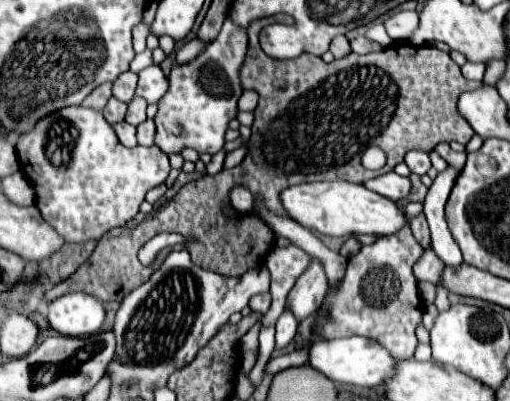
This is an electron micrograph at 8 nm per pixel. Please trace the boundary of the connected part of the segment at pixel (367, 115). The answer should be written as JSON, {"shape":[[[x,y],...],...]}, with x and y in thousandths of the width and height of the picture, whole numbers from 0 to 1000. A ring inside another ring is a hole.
{"shape":[[[500,50],[488,65],[488,125],[480,160],[473,170],[473,209],[476,219],[504,224],[508,264],[504,269],[543,269],[543,274],[512,274],[500,284],[496,314],[512,314],[512,374],[484,379],[480,399],[469,409],[473,454],[496,484],[512,479],[520,509],[531,529],[551,534],[547,479],[563,464],[590,454],[625,454],[625,449],[680,449],[696,459],[712,459],[735,439],[747,439],[775,419],[778,404],[794,394],[802,374],[845,379],[861,354],[904,354],[916,359],[931,334],[920,304],[900,284],[896,249],[904,229],[943,219],[943,204],[900,209],[904,175],[884,150],[876,130],[865,130],[849,115],[767,115],[751,130],[704,140],[688,130],[688,140],[653,150],[637,160],[625,140],[602,135],[602,145],[575,150],[535,150],[508,115],[508,80],[520,65],[520,50]],[[657,185],[653,204],[641,204],[645,190]],[[539,299],[555,299],[555,344],[551,344],[551,304],[539,314]],[[724,364],[747,364],[759,384],[759,409],[739,424],[716,424],[708,414],[708,384]],[[484,414],[484,424],[480,424]]]}

